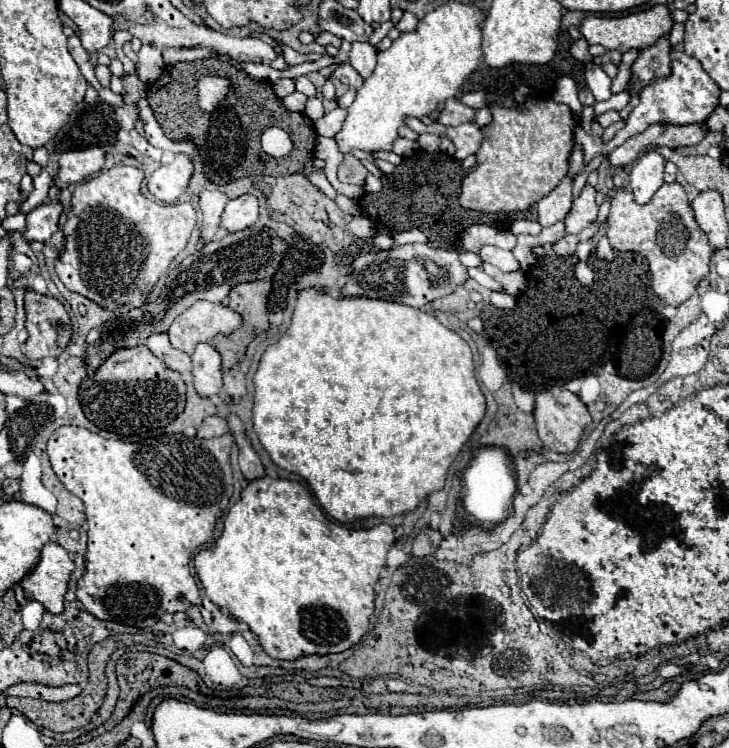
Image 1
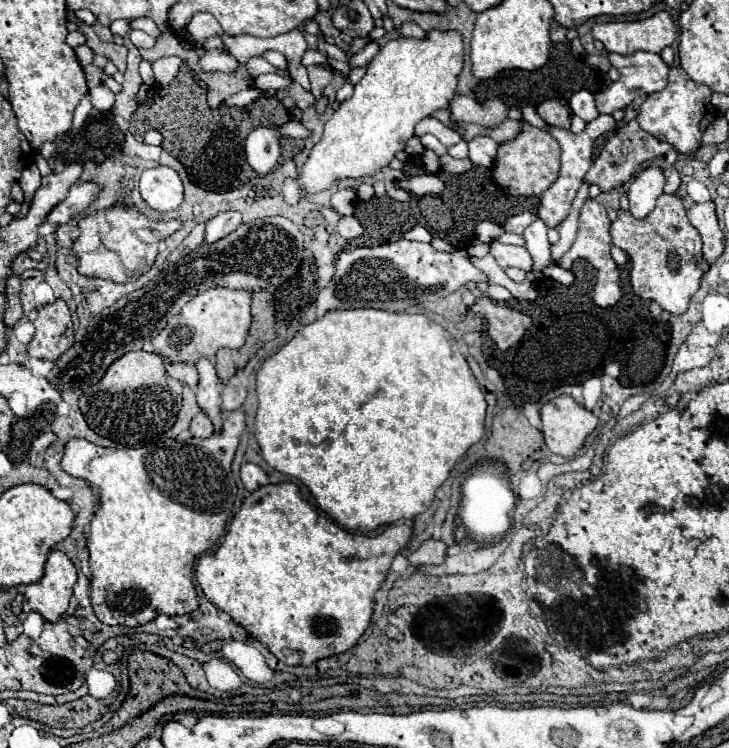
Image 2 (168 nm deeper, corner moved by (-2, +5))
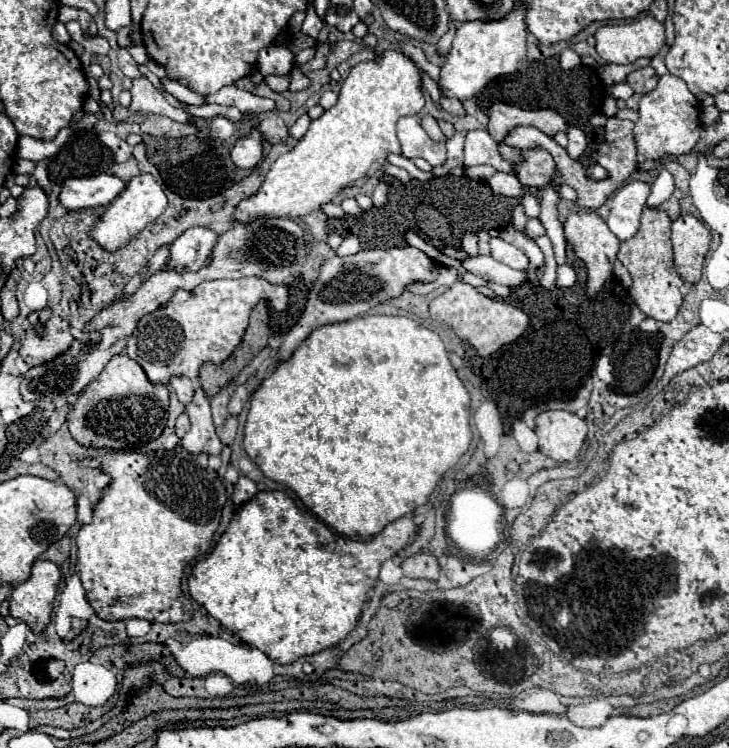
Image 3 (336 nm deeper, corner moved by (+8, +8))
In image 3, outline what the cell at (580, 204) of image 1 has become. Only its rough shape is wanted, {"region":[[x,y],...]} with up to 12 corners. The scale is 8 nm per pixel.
{"region":[[597,212],[565,220],[565,238],[589,272],[587,298],[597,300],[613,276],[619,250]]}

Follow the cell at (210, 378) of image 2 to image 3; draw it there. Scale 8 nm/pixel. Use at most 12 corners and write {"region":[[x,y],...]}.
{"region":[[195,390],[181,446],[193,454],[219,454],[209,396]]}

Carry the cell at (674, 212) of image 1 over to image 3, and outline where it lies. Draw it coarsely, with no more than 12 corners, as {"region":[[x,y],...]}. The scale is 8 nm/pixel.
{"region":[[645,206],[617,260],[645,316],[671,322],[683,302],[671,218]]}

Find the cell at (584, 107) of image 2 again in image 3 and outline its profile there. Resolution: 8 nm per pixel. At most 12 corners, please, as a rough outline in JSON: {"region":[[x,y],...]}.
{"region":[[569,126],[567,152],[577,158],[587,148],[587,136],[577,126]]}

